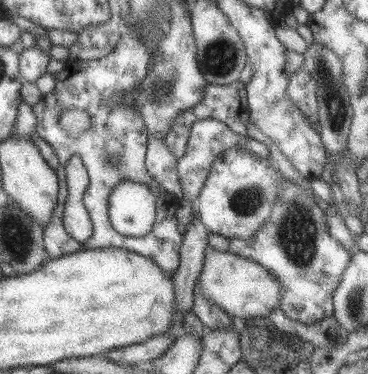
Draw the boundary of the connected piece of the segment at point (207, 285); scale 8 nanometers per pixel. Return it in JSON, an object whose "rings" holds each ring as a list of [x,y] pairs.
{"rings":[[[209,245],[204,251],[203,267],[196,282],[204,297],[209,298],[229,316],[244,319],[267,317],[271,310],[278,308],[281,287],[263,266],[257,265],[257,262],[249,260],[250,258],[237,256],[229,251],[220,252]]]}

